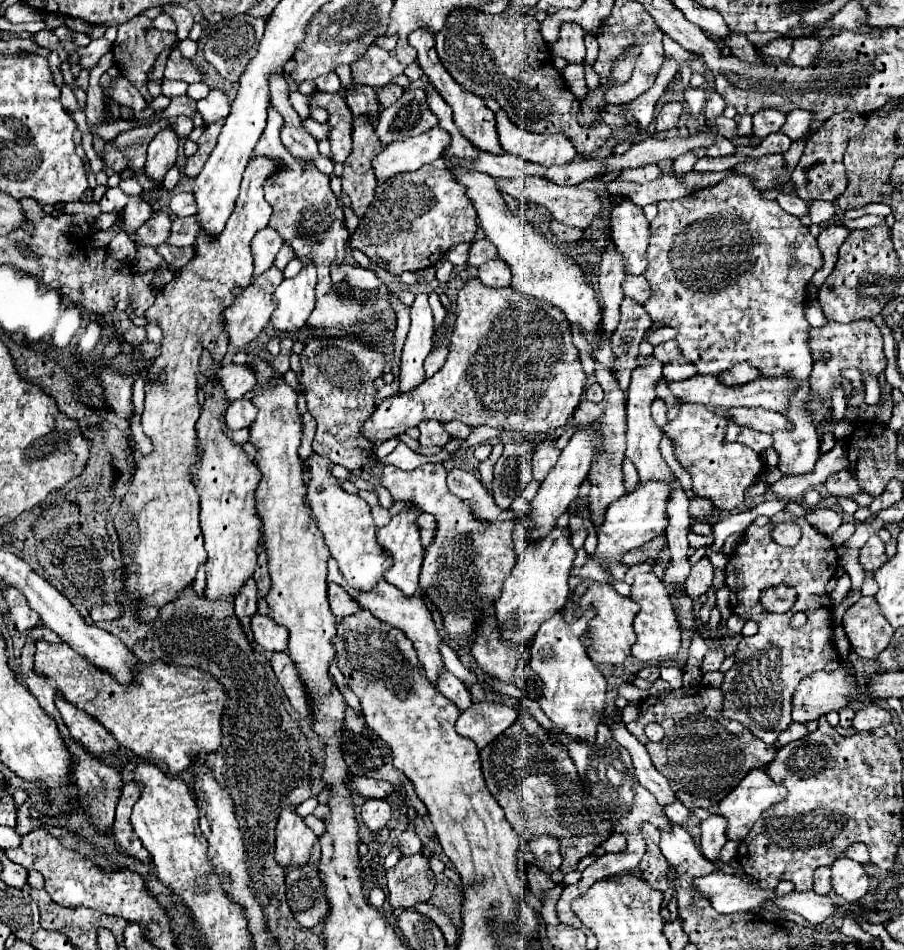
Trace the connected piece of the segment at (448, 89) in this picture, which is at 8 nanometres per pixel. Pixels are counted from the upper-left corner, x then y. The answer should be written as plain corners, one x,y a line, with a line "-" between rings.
422,29
418,31
412,31
408,41
412,41
412,47
418,51
418,65
422,67
424,75
428,75
428,79
432,81
434,89
442,95
442,99
452,107
454,111
454,123
456,127
464,133
464,137
476,145
476,149
482,149
482,151
488,151
492,155
504,155
504,149
498,141
498,131
496,131
496,119
494,119
494,113
484,105
484,101
464,89
460,89
460,85
456,85
456,81
452,81
452,77
448,77
448,71
444,69
444,65
440,65
440,59
436,55
436,49
434,49
434,37
428,37
428,33
424,33

